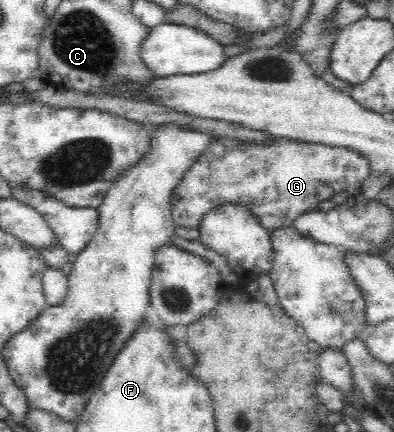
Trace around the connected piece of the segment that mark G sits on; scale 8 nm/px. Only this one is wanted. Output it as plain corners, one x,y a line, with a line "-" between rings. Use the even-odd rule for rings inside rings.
219,137
215,141
210,142
205,150
204,156
201,159
198,159
190,168
185,172
180,182
176,185
176,188
172,190
172,196
170,198
170,209
172,209
172,218
175,227
184,226
188,228
198,228
201,223
202,217
205,214
208,214
211,210
214,210
218,206
224,204
241,204
245,206
248,210
255,215
258,219
258,222
266,228
268,231
280,228
280,227
290,227
292,221
299,217
301,214
313,211
318,207
320,202
328,200
338,194
341,190
346,190
349,196
356,195
357,191
360,189
362,182
370,176
370,161
368,158
364,157
364,154
358,153
355,150
350,150
344,147
331,147
317,144
310,144
300,141
294,141
290,139
280,139
276,141
268,141
267,143
250,143
238,141
235,138
230,137

